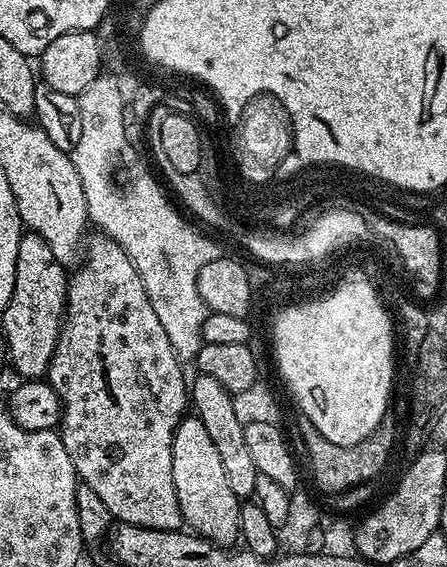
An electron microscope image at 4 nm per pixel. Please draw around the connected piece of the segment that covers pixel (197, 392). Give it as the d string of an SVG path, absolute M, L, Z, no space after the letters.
M198 372L197 378L191 381L191 409L203 423L207 435L215 442L215 448L219 460L223 463L223 472L227 475L227 484L231 491L235 491L238 499L249 499L256 491L256 479L258 477L255 459L251 459L251 447L247 443L245 434L246 422L241 421L237 414L237 405L234 394L229 393L221 383L211 379L206 373Z

